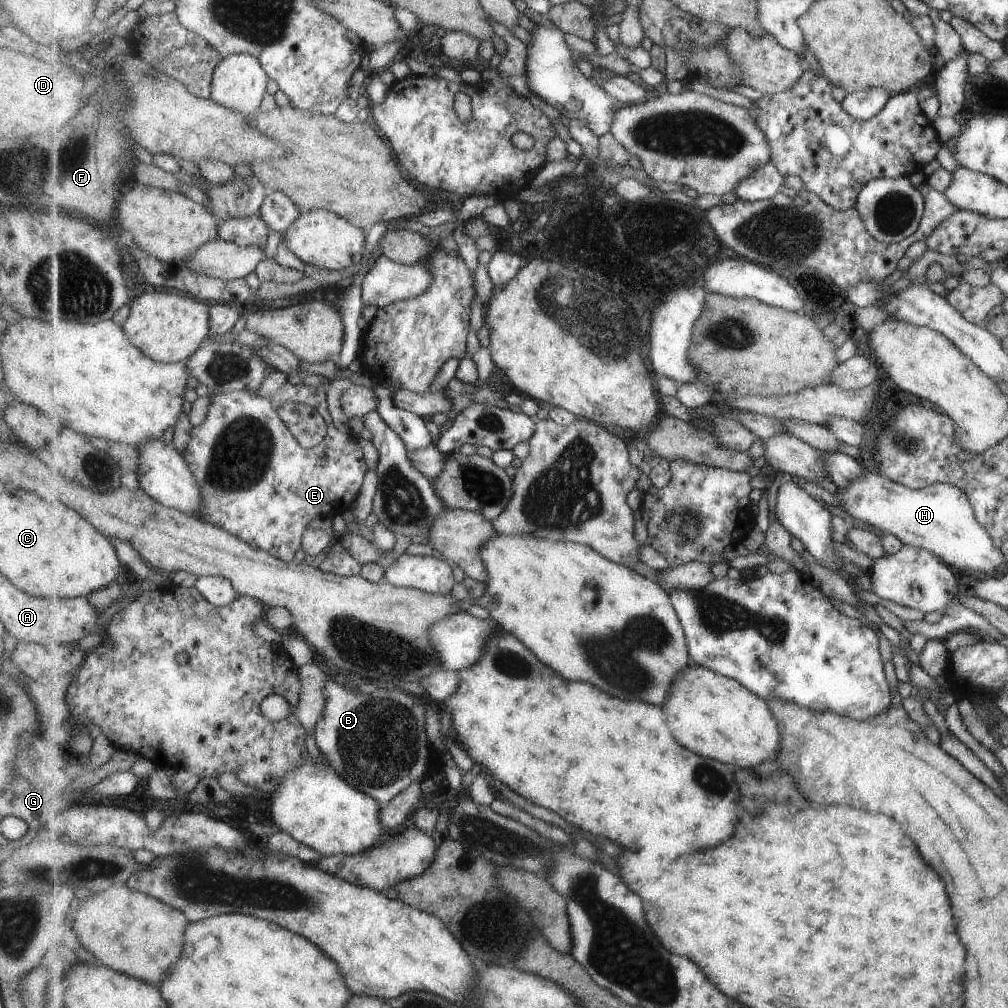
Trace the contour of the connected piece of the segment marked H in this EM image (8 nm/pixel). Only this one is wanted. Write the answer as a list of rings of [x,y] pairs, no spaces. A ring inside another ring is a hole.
[[[865,471],[863,478],[855,478],[847,488],[841,490],[831,486],[831,490],[837,492],[839,500],[842,502],[841,507],[851,516],[851,522],[855,522],[857,525],[858,521],[859,523],[864,522],[881,532],[893,534],[902,544],[923,548],[937,556],[942,563],[956,571],[957,574],[969,572],[997,572],[997,574],[1001,574],[1003,556],[999,548],[992,542],[991,536],[983,526],[976,522],[967,496],[956,487],[937,483],[923,489],[908,489],[900,483],[888,480],[883,475]]]

